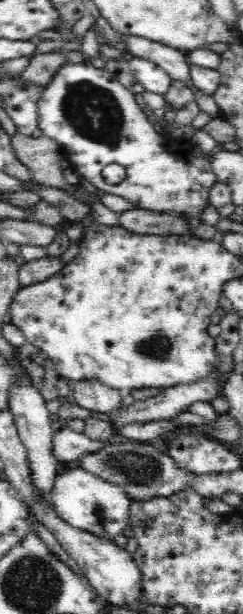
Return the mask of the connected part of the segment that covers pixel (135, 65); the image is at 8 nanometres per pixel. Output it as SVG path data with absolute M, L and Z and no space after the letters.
M129 57L129 67L137 83L144 87L144 91L165 95L173 82L159 66L146 59Z

